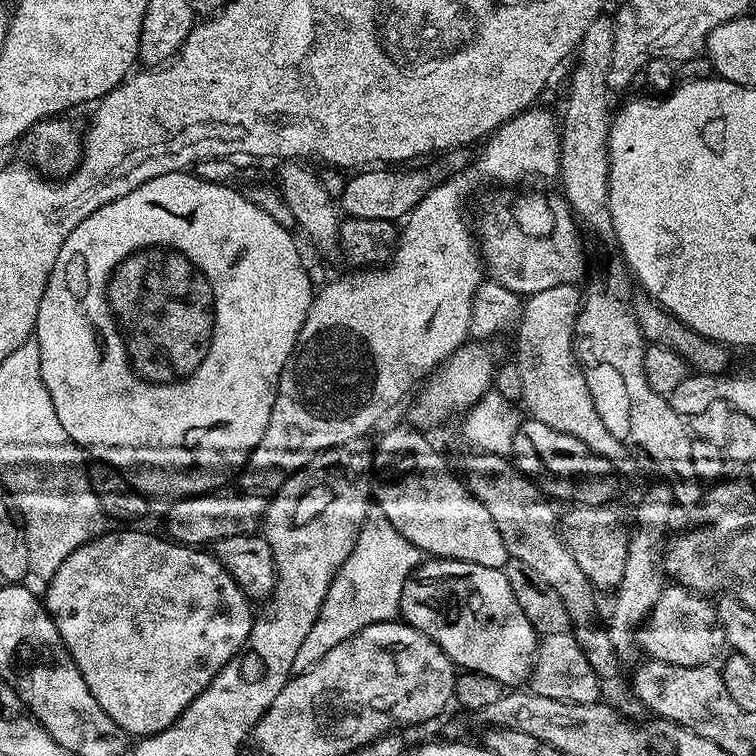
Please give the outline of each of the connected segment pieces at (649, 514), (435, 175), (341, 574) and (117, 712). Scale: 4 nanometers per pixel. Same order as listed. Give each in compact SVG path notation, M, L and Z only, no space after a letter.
M655 482L644 492L644 501L636 508L636 520L642 526L629 537L626 569L622 582L615 589L616 609L612 612L612 624L608 628L608 636L616 648L616 654L621 661L627 662L632 655L637 655L638 648L634 643L634 633L644 623L652 607L664 593L665 581L662 571L663 530L666 529L666 516L672 503L672 488L666 482Z
M453 148L443 153L444 160L440 160L437 164L432 164L423 172L422 169L416 168L413 172L400 172L404 170L393 170L388 166L372 166L367 170L357 171L348 180L348 185L344 188L344 204L342 200L342 208L349 217L357 216L358 218L378 218L379 220L390 220L400 222L407 217L414 206L418 206L418 202L422 202L430 189L436 187L437 184L447 180L453 174L463 173L463 168L470 164L470 156L468 160L467 151L464 148Z
M375 502L369 503L368 513L362 522L362 530L358 534L358 542L354 542L354 550L350 550L350 558L346 558L346 562L342 562L342 566L338 570L338 574L334 578L334 582L330 586L330 590L326 590L326 598L322 602L322 606L318 610L318 618L314 622L314 626L310 626L310 634L306 634L306 639L302 641L302 646L298 649L301 658L319 658L330 654L330 650L334 650L334 646L338 646L342 642L346 642L346 638L350 638L354 634L358 634L358 630L362 630L371 624L378 622L386 622L387 620L395 620L400 616L400 599L402 598L402 590L407 586L408 581L412 579L418 565L421 563L422 556L419 551L413 549L410 542L406 542L406 538L402 538L402 534L398 534L398 530L394 530L394 526L390 526L390 518L386 518L386 514L382 514L382 510Z
M105 531L104 535L86 542L74 554L70 554L70 558L62 562L62 566L58 566L58 574L47 581L48 593L43 593L42 596L45 608L58 626L58 634L62 634L62 642L68 647L68 653L74 658L82 678L86 678L86 686L90 686L90 694L98 698L98 706L102 706L102 710L106 710L106 714L110 714L110 718L114 718L114 722L122 726L122 730L136 738L153 736L156 732L166 730L180 717L186 706L190 706L190 702L194 702L194 698L198 698L198 694L206 690L206 686L222 668L240 653L248 641L254 619L254 608L248 597L211 551L178 544L171 538L161 536L151 536L148 532Z

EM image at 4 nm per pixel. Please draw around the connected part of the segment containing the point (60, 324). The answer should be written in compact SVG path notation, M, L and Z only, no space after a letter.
M188 170L150 178L150 182L130 190L130 194L94 210L94 214L90 214L90 218L78 222L78 226L74 226L74 230L68 235L66 242L62 242L62 250L58 250L58 262L54 262L54 270L46 282L42 302L38 306L38 318L36 319L34 333L34 339L38 342L38 354L42 366L42 382L46 382L46 390L50 390L50 402L54 402L54 414L58 414L58 422L62 422L62 430L66 430L70 439L78 447L84 449L93 461L108 464L111 468L117 468L128 479L131 488L138 489L139 492L144 493L149 498L165 496L168 502L175 502L183 500L185 496L202 496L223 489L225 484L220 476L228 476L232 471L235 473L237 470L243 469L245 462L248 461L254 450L254 446L258 446L258 442L262 442L262 434L266 434L266 426L270 422L270 410L274 410L274 398L280 385L280 375L290 358L290 354L296 349L296 339L306 322L306 314L312 305L314 285L308 277L305 261L300 261L300 252L296 249L294 236L291 231L278 226L277 222L274 222L274 219L270 218L265 211L248 202L235 187L206 181Z

